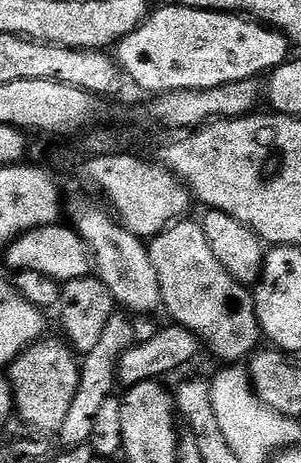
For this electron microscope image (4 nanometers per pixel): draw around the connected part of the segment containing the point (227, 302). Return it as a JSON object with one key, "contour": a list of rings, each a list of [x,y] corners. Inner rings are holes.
{"contour":[[[189,221],[173,223],[168,230],[148,243],[151,264],[155,264],[155,276],[159,276],[164,313],[169,313],[173,317],[170,319],[176,325],[187,328],[193,333],[215,357],[222,358],[222,363],[244,363],[263,342],[261,325],[257,319],[257,309],[253,303],[250,287],[244,282],[236,282],[227,272],[227,268],[223,268],[223,264],[215,260],[215,252],[211,252],[211,244],[207,244],[207,236],[203,232],[200,221]]]}

